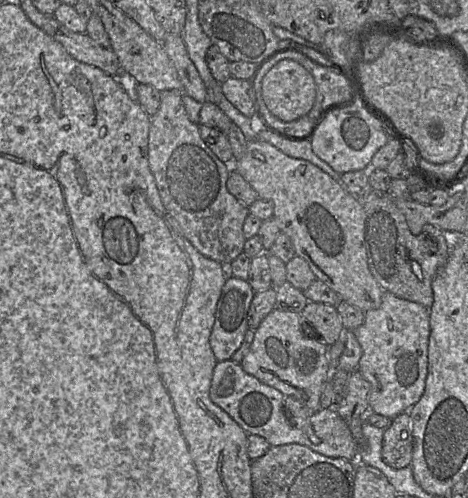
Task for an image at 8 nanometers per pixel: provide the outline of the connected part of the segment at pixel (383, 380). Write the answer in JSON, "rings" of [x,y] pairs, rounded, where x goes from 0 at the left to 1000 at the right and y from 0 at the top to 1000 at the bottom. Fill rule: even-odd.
{"rings":[[[821,584],[814,612],[806,620],[782,624],[776,651],[754,667],[774,699],[763,743],[791,771],[788,825],[831,841],[872,827],[897,803],[908,781],[915,751],[919,620]]]}

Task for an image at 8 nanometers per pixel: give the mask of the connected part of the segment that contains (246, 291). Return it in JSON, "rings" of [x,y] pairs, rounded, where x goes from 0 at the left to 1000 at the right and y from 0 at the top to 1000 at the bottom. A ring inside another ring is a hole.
{"rings":[[[500,554],[483,562],[464,608],[459,647],[447,681],[464,725],[494,723],[498,711],[513,699],[530,663],[530,627],[543,588],[526,562]]]}

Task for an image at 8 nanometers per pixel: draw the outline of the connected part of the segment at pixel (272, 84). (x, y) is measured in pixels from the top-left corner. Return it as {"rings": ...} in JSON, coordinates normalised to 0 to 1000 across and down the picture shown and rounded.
{"rings":[[[600,120],[562,155],[560,197],[573,221],[603,243],[635,241],[671,211],[671,157],[637,124]]]}

